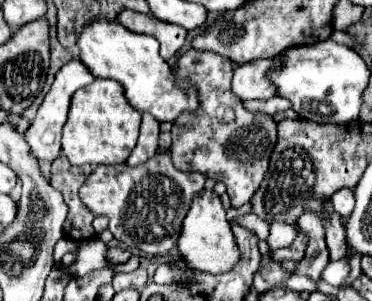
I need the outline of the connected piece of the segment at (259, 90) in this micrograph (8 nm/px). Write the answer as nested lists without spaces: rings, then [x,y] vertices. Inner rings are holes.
[[[278,57],[254,59],[254,61],[238,65],[232,77],[232,93],[238,95],[242,101],[274,97],[276,91],[274,91],[274,85],[268,83],[266,71],[272,69],[276,63],[278,63]]]

